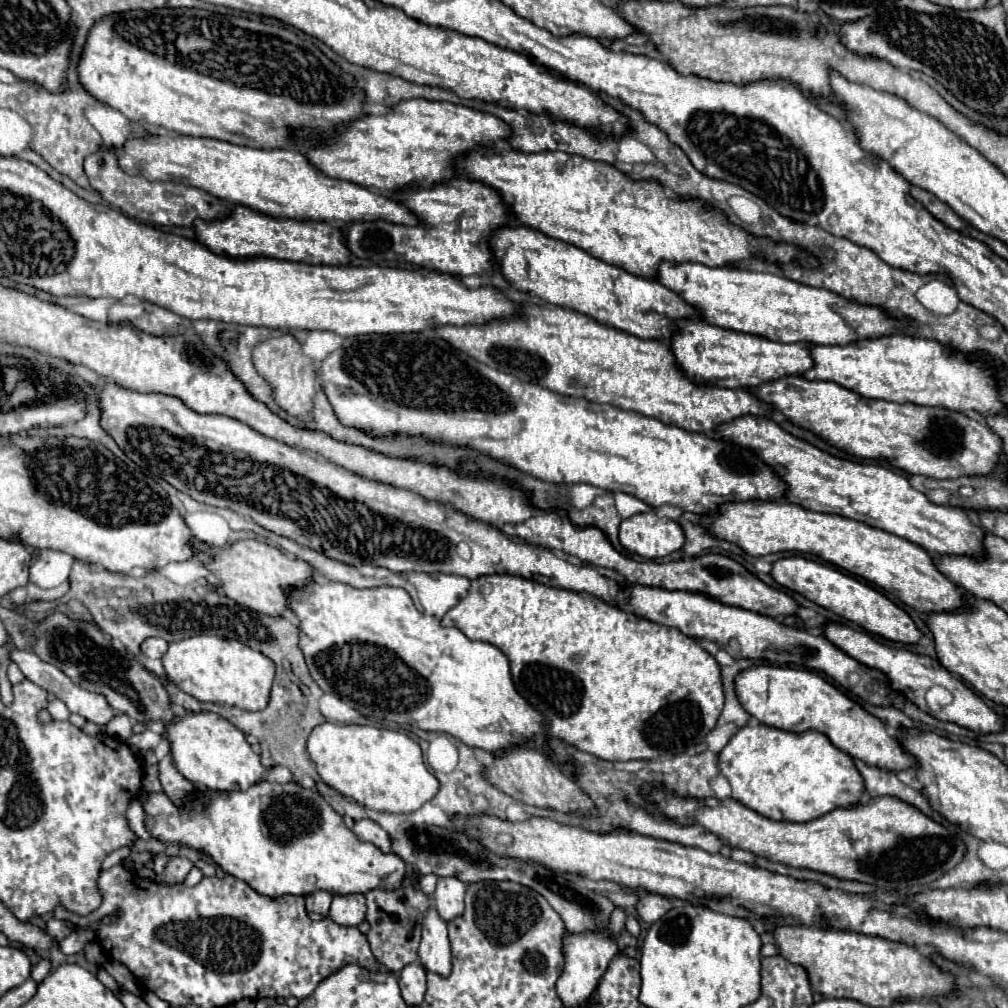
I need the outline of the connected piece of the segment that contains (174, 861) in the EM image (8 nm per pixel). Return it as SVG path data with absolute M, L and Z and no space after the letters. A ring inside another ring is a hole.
M170 856L164 872L158 876L158 882L162 882L162 884L180 884L186 878L186 874L190 872L192 866L194 864L188 858Z

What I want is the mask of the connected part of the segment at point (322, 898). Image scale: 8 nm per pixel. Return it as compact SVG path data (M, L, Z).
M318 892L318 894L306 896L306 910L308 912L316 912L320 916L328 916L330 904L332 904L332 894L330 892Z

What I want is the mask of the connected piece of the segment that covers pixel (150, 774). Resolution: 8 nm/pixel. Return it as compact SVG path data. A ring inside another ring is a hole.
M157 765L144 768L142 784L148 794L163 791Z

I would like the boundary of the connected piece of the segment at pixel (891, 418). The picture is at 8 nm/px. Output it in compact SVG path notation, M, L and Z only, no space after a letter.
M786 376L776 382L750 388L750 392L772 404L792 424L812 430L832 446L858 458L882 460L912 476L920 474L938 480L958 476L990 476L998 466L998 458L1004 454L998 434L984 422L972 420L962 412L870 400L836 382L812 382L802 376Z

